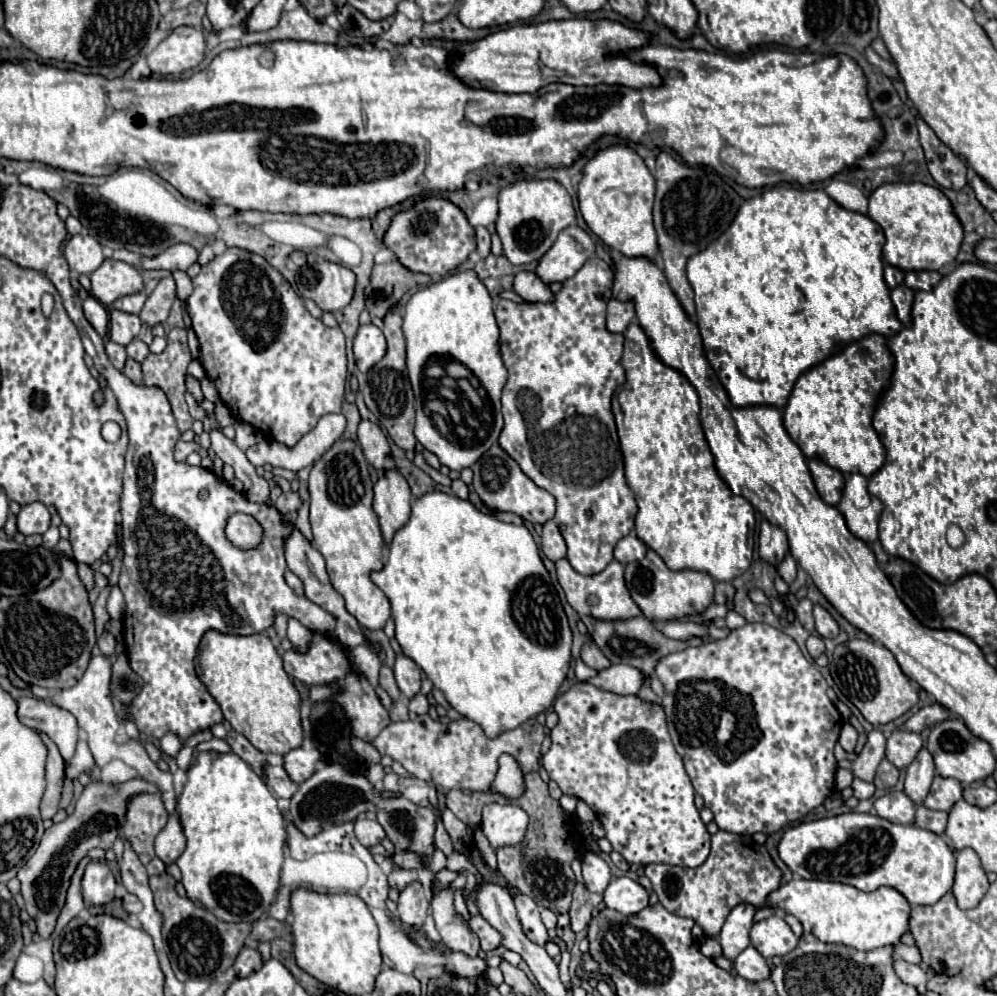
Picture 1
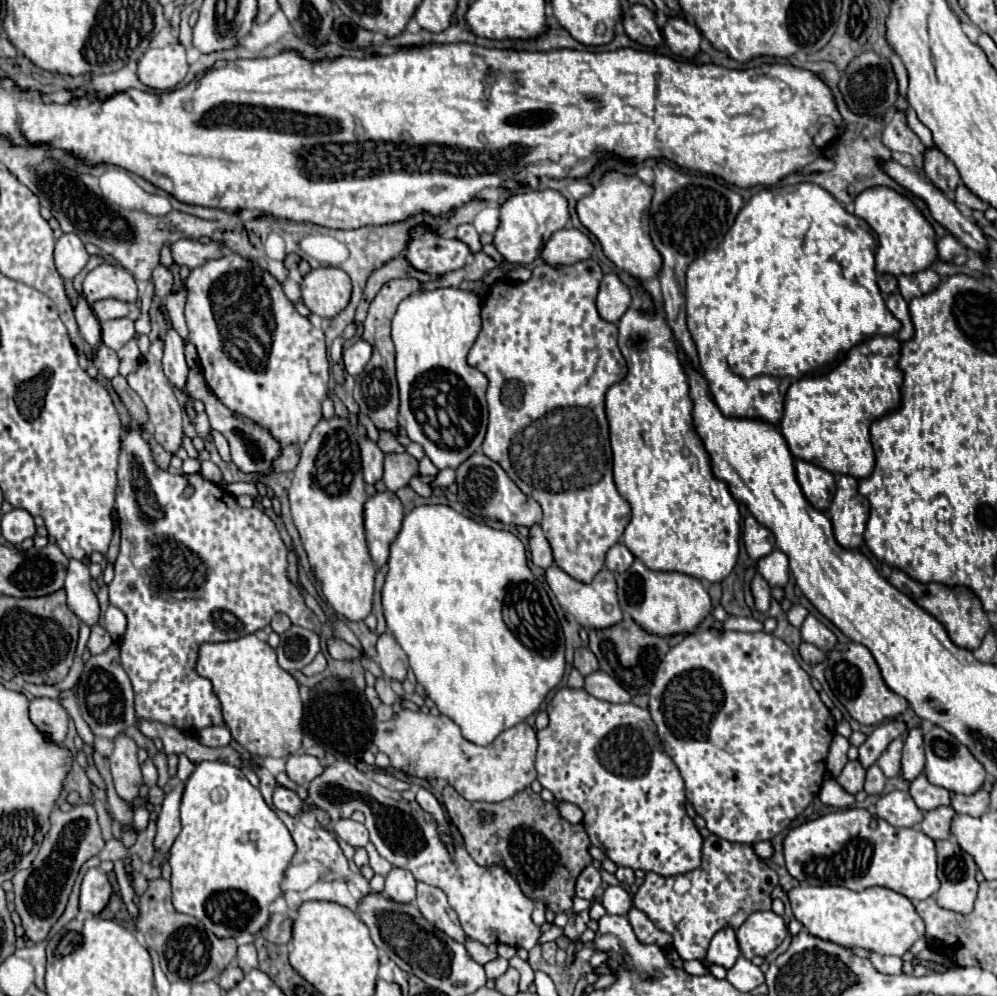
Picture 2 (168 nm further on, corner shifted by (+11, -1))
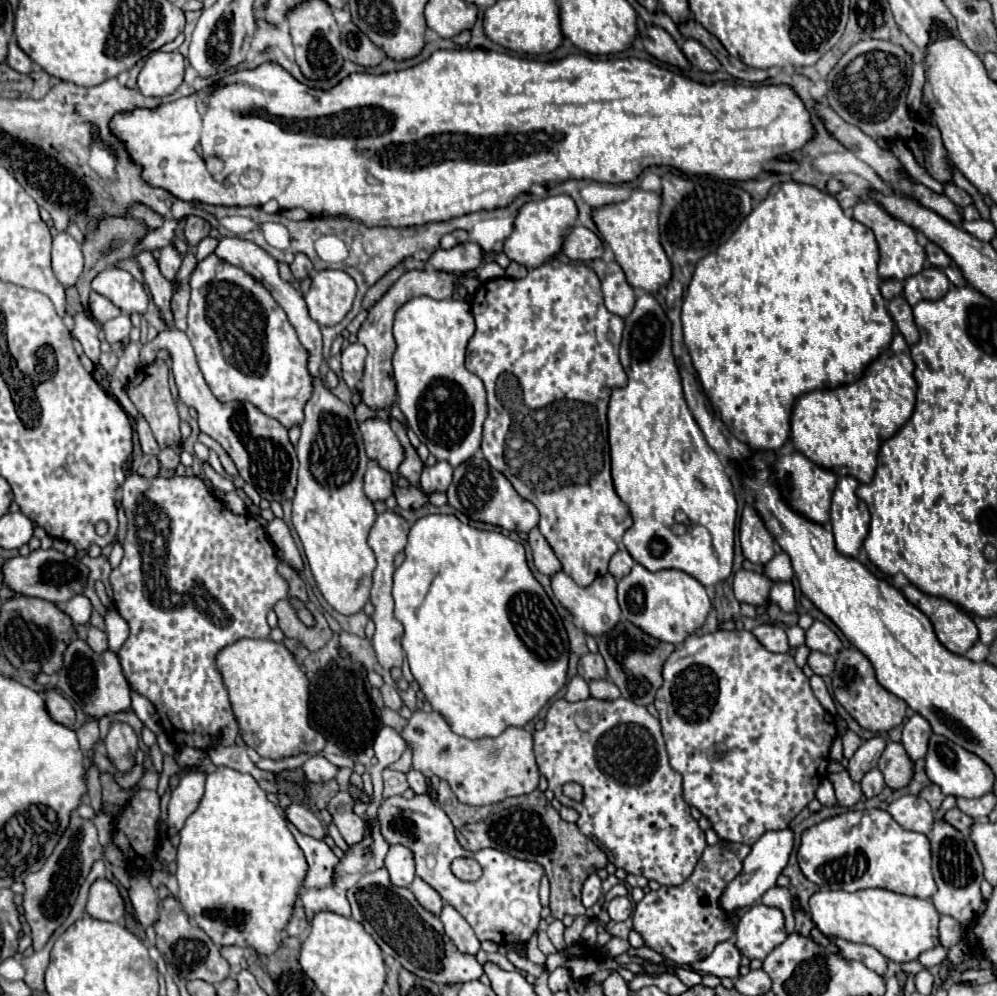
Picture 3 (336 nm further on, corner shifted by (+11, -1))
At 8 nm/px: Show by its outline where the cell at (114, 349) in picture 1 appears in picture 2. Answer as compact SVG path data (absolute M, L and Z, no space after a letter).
M100 346L94 350L94 366L100 370L100 374L104 374L108 380L114 378L118 374L118 356L114 350L110 350L108 346Z

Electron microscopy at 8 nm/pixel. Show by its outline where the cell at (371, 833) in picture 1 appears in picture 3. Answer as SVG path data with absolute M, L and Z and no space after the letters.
M340 790L326 808L332 816L332 822L338 826L342 838L348 844L360 842L364 834L364 820L358 814L354 814L352 808L354 808L354 798L346 790Z

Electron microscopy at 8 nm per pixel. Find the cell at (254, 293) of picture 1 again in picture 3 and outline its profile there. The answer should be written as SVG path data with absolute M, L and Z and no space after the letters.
M214 252L198 262L190 278L192 298L188 310L188 338L194 346L198 366L204 374L206 384L220 402L230 400L248 400L266 416L276 418L286 428L302 424L304 404L312 394L312 378L308 374L306 362L308 354L302 348L296 330L288 322L286 312L272 298L272 294L242 268L220 260Z

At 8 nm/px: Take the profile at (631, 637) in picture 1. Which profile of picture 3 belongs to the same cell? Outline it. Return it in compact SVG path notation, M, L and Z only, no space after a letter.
M620 622L614 630L610 630L608 634L598 638L598 648L606 660L608 678L620 688L622 696L626 700L632 700L634 704L648 706L654 702L656 690L664 682L662 680L662 664L674 652L676 646L648 636L646 632L642 632L640 628L636 628L630 622Z

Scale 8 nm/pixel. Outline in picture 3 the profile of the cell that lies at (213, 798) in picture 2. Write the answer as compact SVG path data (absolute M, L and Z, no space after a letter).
M226 766L208 774L202 802L180 830L176 864L176 880L180 886L176 898L182 910L212 938L216 946L254 948L258 954L266 956L276 952L284 938L284 928L292 918L292 908L304 884L308 864L304 852L296 848L296 840L292 840L286 820L250 774Z

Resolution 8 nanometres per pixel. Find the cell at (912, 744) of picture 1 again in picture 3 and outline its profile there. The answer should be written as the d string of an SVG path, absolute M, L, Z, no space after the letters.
M890 742L880 756L878 770L884 774L884 782L888 788L900 790L910 784L914 776L914 762L900 742Z

